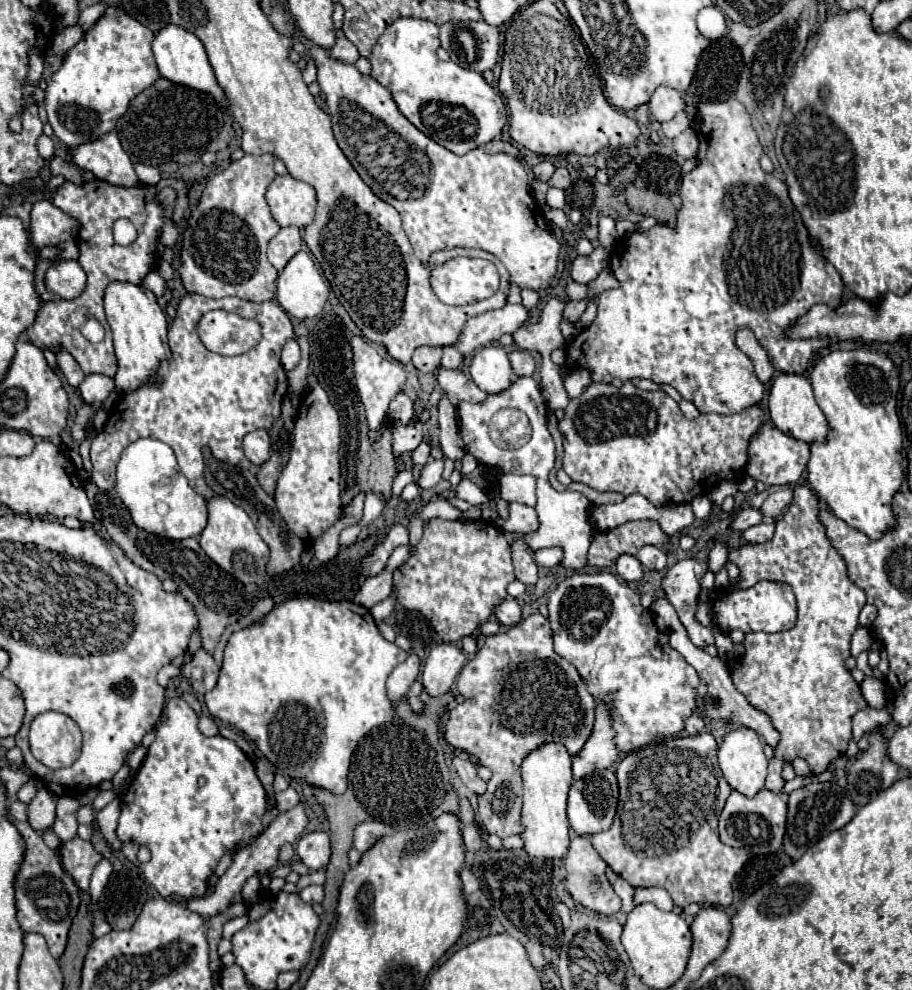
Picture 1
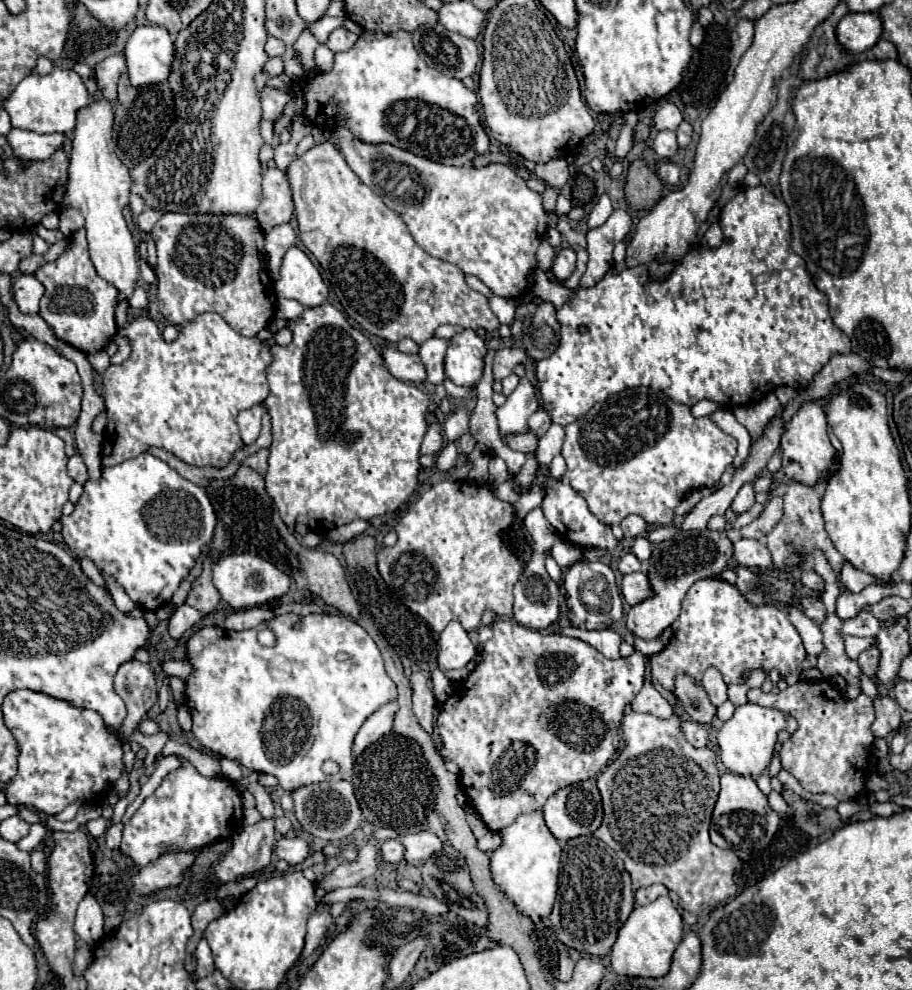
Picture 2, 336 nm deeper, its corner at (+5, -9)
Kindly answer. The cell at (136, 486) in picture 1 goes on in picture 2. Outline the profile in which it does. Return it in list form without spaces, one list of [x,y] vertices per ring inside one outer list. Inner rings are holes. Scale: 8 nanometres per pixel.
[[[142,453],[120,465],[112,465],[110,469],[104,467],[98,481],[86,481],[74,513],[62,515],[60,523],[64,543],[78,559],[86,557],[94,561],[98,571],[114,577],[138,607],[144,611],[156,611],[170,603],[178,585],[192,571],[202,547],[210,543],[216,525],[216,513],[204,487],[180,477],[166,461],[150,453]]]

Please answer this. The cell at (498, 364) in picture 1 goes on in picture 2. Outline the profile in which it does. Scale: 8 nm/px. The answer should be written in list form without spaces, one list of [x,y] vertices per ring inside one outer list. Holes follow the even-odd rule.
[[[464,329],[448,339],[444,357],[444,375],[456,385],[476,387],[482,377],[486,341],[474,331]]]

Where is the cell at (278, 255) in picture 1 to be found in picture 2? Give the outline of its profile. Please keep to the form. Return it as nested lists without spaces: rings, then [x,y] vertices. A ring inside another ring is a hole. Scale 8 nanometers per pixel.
[[[290,223],[286,225],[276,225],[274,229],[264,233],[264,255],[266,255],[266,267],[276,281],[280,277],[278,269],[282,263],[284,253],[296,243],[296,233]]]

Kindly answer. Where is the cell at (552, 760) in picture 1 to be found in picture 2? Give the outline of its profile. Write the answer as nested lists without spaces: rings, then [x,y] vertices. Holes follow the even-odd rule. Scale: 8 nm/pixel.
[[[542,811],[520,815],[512,825],[500,831],[500,837],[502,845],[494,849],[490,857],[494,883],[498,885],[498,889],[502,889],[502,893],[506,893],[506,899],[520,915],[530,917],[532,921],[544,921],[556,901],[562,848],[556,837],[548,831]]]

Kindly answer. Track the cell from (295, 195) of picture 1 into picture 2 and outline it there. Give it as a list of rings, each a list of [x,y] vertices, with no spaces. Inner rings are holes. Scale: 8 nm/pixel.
[[[264,169],[262,173],[262,201],[256,209],[262,231],[270,231],[280,223],[288,223],[294,213],[292,191],[286,173],[280,169]]]

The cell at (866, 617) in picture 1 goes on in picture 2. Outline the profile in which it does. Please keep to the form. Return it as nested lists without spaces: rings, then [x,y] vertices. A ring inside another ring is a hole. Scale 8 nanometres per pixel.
[[[858,613],[852,619],[846,619],[842,625],[844,635],[854,637],[876,637],[880,631],[880,621],[872,613]]]

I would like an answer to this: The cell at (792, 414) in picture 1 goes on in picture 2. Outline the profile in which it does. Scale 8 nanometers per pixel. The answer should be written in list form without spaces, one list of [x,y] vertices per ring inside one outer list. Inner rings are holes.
[[[814,401],[804,403],[790,419],[786,433],[782,435],[782,471],[786,473],[788,479],[814,487],[826,475],[838,473],[840,463],[834,461],[834,455],[836,455],[836,449],[828,439],[828,423],[826,423],[824,409]]]

